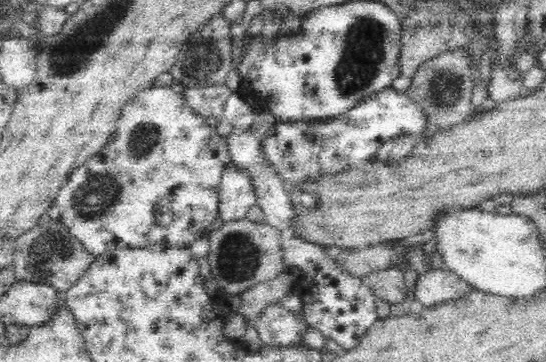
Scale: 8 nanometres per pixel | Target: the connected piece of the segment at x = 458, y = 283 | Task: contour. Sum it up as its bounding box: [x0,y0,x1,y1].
[415,268,470,308]

